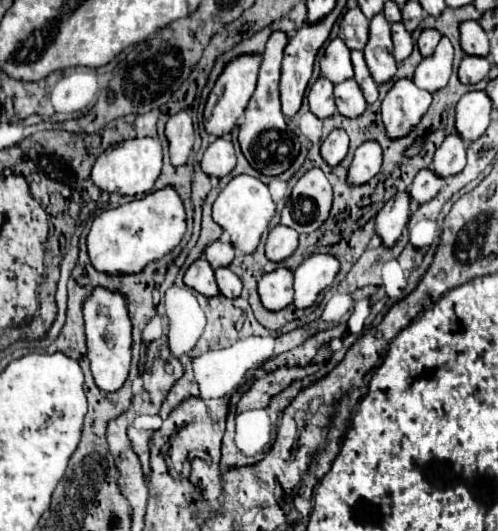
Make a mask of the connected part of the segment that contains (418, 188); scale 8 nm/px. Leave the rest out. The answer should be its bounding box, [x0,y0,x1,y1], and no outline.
[409,169,443,205]

